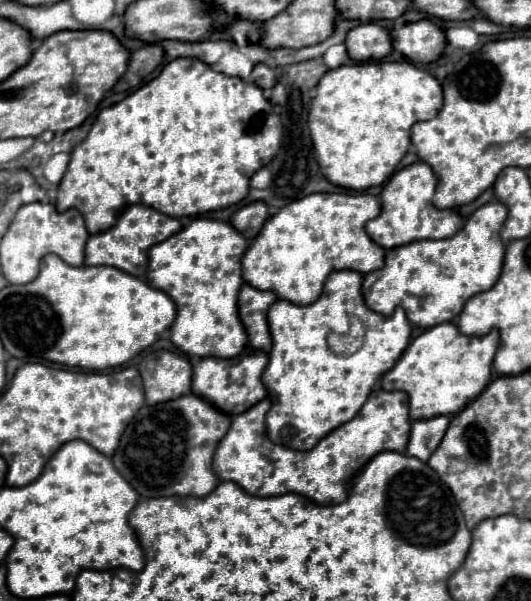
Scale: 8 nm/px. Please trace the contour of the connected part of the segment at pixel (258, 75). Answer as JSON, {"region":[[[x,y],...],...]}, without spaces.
{"region":[[[258,63],[250,75],[250,81],[256,83],[260,89],[272,89],[276,85],[276,75],[270,67],[266,67],[264,63]]]}

